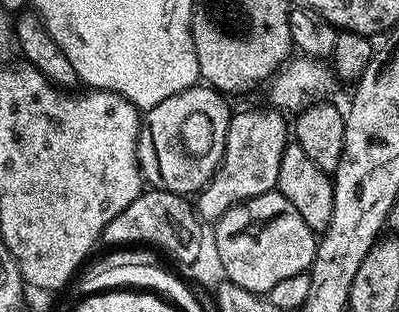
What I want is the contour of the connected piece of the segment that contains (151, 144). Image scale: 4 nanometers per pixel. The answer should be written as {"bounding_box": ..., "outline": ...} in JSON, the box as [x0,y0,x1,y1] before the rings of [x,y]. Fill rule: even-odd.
{"bounding_box":[138,86,232,197],"outline":[[[195,86],[148,109],[138,136],[138,165],[150,188],[163,188],[185,197],[205,188],[224,158],[232,115],[226,100],[223,93],[209,86]]]}

